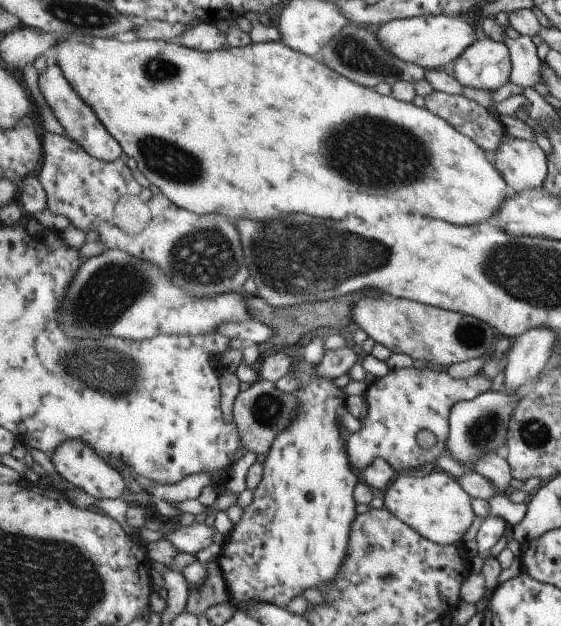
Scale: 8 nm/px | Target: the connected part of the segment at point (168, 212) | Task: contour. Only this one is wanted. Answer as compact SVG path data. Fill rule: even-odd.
M49 132L41 140L41 146L44 160L38 179L45 190L45 198L48 198L48 208L45 210L49 209L63 218L69 218L71 226L82 232L98 232L99 238L96 240L104 244L103 252L122 250L131 258L141 258L143 262L157 264L165 274L165 280L171 280L171 284L197 298L242 291L243 284L249 278L249 270L243 258L243 248L234 220L217 213L195 214L177 206L163 193L160 196L153 194L150 189L137 183L125 158L109 162L95 160L71 139Z

